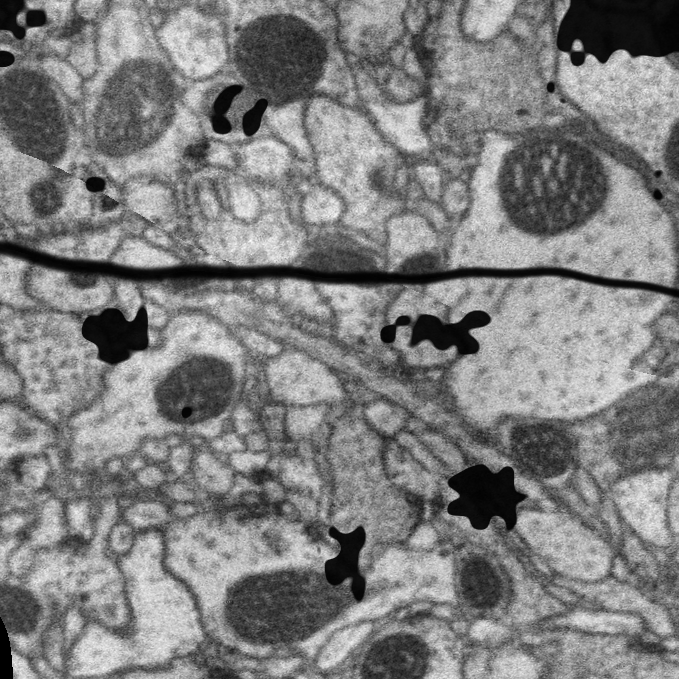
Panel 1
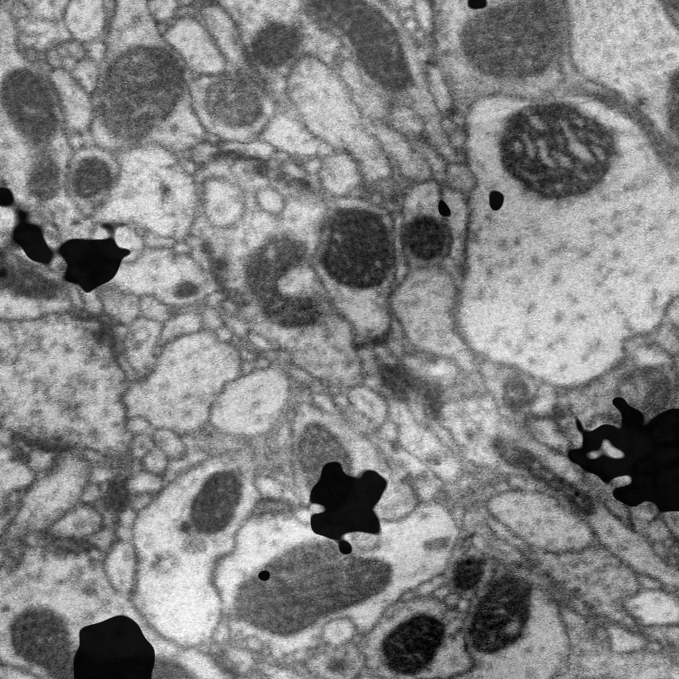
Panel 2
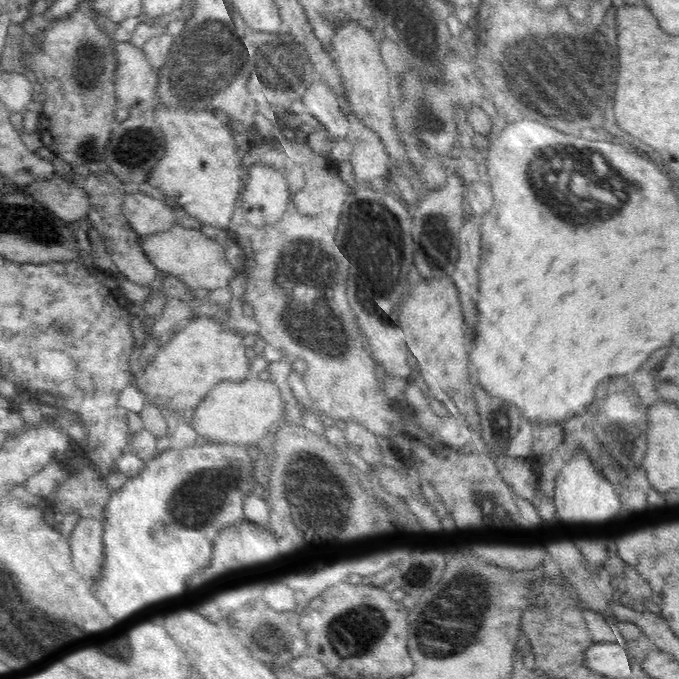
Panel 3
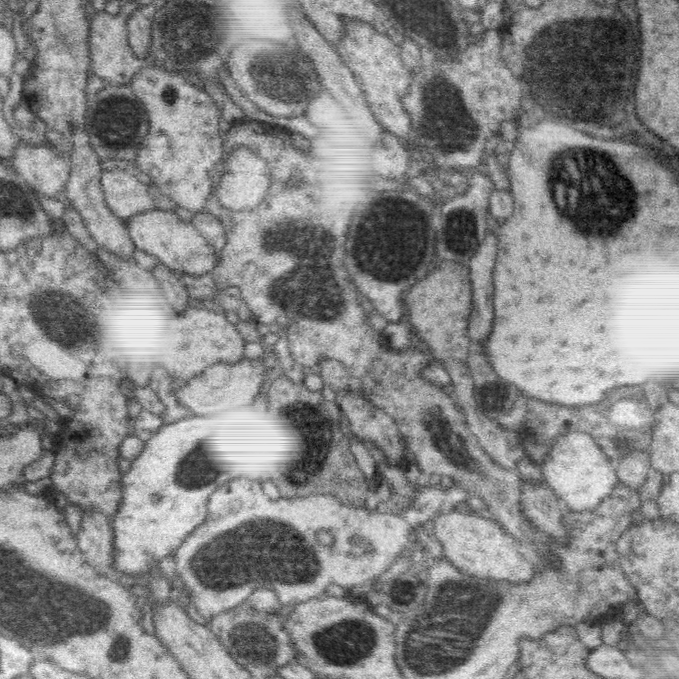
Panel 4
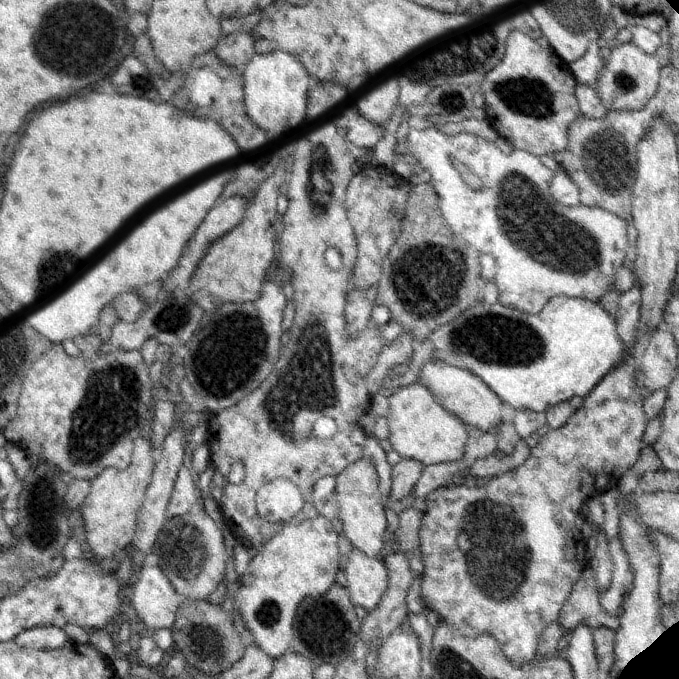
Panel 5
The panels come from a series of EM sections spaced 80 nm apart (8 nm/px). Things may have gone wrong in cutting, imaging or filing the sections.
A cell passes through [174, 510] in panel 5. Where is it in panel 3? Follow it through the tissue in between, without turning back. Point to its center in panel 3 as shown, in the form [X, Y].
[320, 101]

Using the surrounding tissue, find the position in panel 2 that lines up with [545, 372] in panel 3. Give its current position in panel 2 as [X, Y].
[558, 332]

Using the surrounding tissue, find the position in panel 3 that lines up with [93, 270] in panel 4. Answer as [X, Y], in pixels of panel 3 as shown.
[107, 280]

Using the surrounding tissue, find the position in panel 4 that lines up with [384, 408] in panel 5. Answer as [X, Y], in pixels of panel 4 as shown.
[241, 325]

